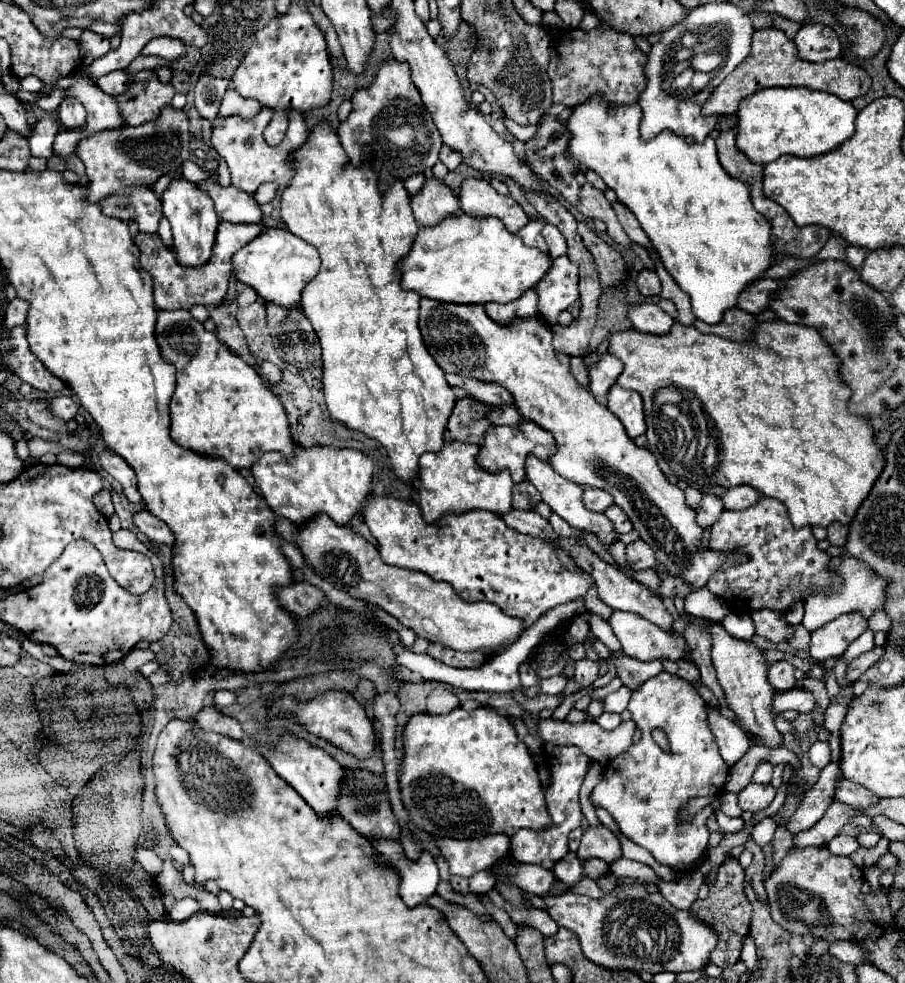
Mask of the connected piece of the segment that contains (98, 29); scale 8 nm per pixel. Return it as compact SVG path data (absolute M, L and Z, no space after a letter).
M96 20L96 22L92 22L92 24L88 26L88 30L92 30L92 32L96 32L96 34L102 34L102 36L110 38L112 34L118 34L118 32L120 32L120 26L118 26L118 24L108 24L108 22Z

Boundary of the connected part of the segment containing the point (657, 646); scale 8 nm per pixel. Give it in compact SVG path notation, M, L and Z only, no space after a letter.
M614 612L610 626L622 644L626 656L640 662L652 660L684 660L690 648L682 634L664 632L634 612Z

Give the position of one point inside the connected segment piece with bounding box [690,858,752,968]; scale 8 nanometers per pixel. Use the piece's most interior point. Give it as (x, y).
(727, 911)

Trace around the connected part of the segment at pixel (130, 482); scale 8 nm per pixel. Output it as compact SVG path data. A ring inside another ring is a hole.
M102 452L100 454L100 466L112 476L116 478L122 486L124 486L124 494L130 502L134 504L140 504L142 498L138 496L138 490L136 490L136 476L134 476L134 470L118 456L118 454L112 454L112 452Z

